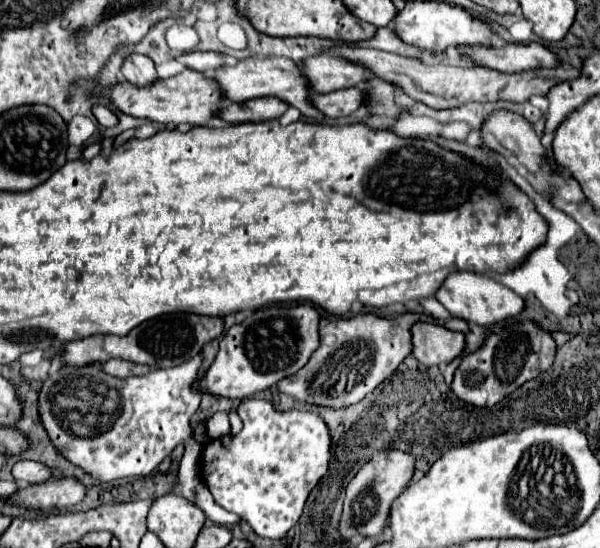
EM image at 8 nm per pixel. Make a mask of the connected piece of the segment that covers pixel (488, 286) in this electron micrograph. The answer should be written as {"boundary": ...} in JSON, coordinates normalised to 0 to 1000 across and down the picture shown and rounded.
{"boundary":[[[752,498],[752,505],[745,505],[745,513],[738,513],[738,520],[728,527],[725,542],[752,575],[805,597],[855,578],[872,564],[872,542],[805,498]]]}

